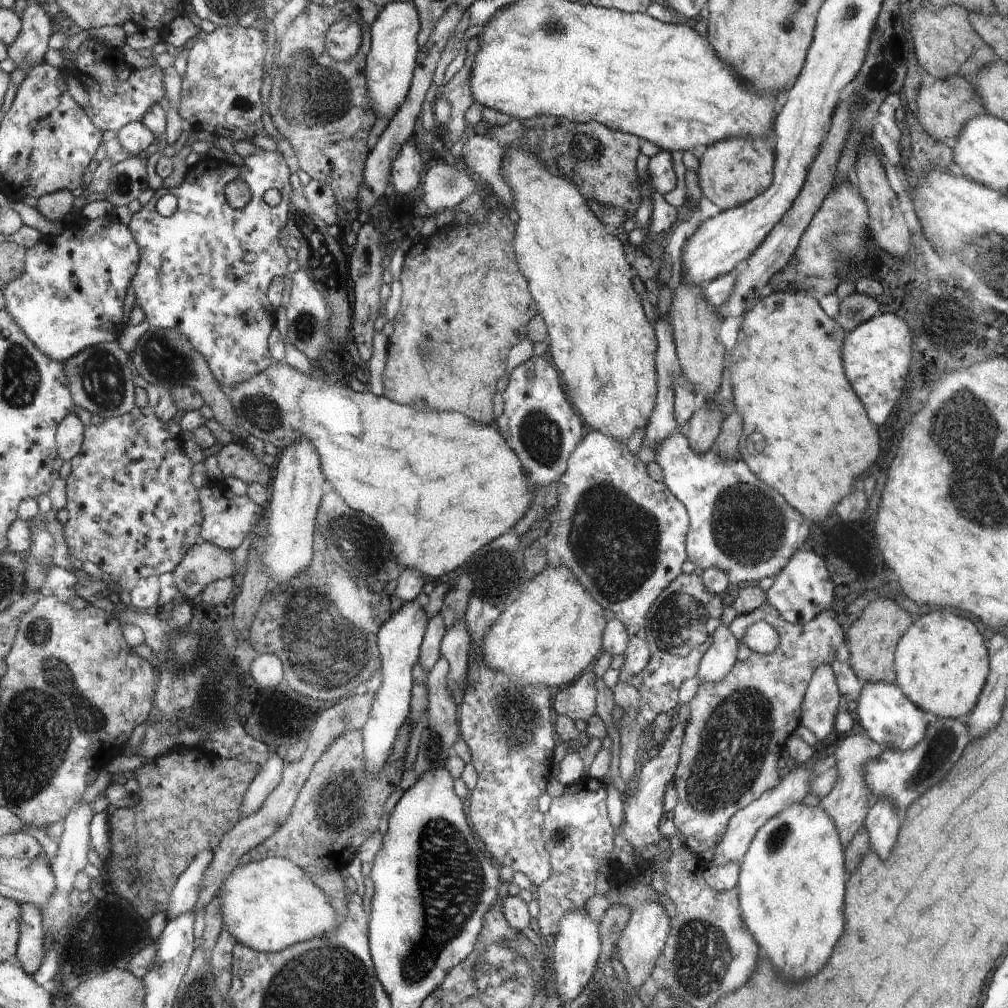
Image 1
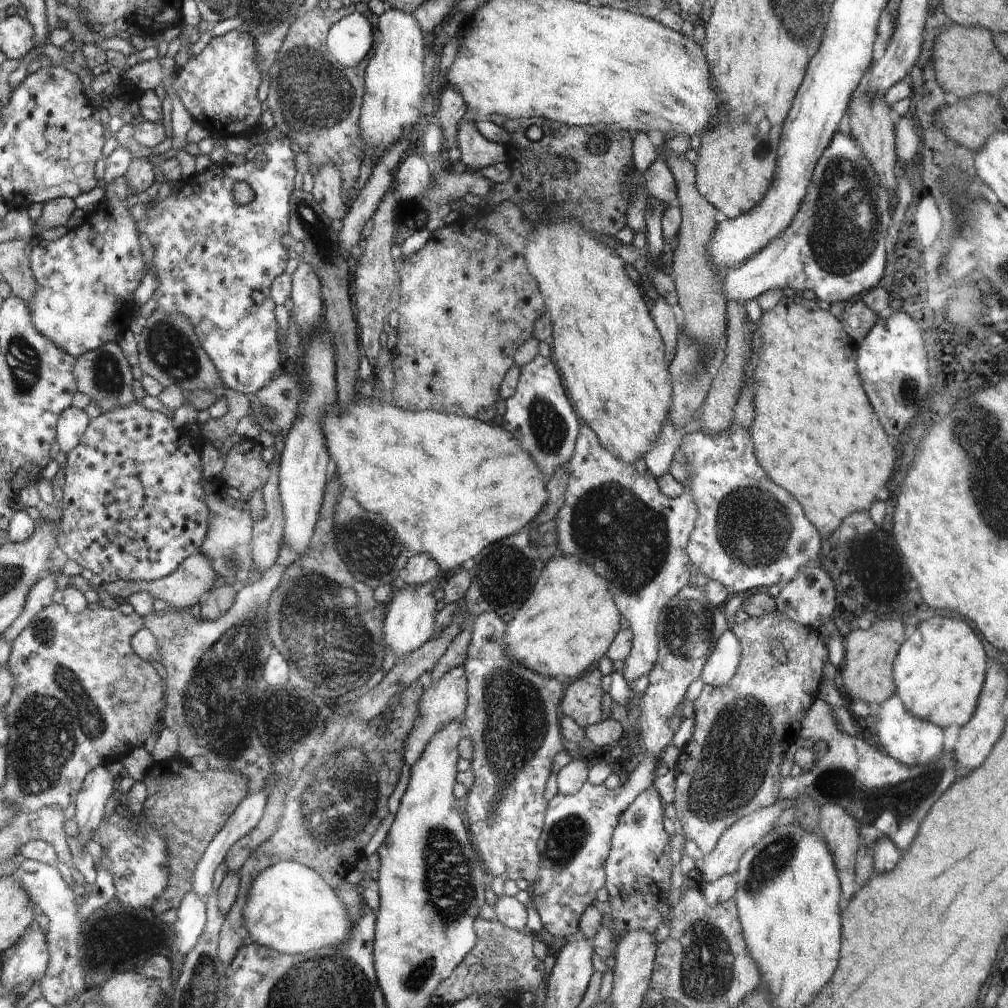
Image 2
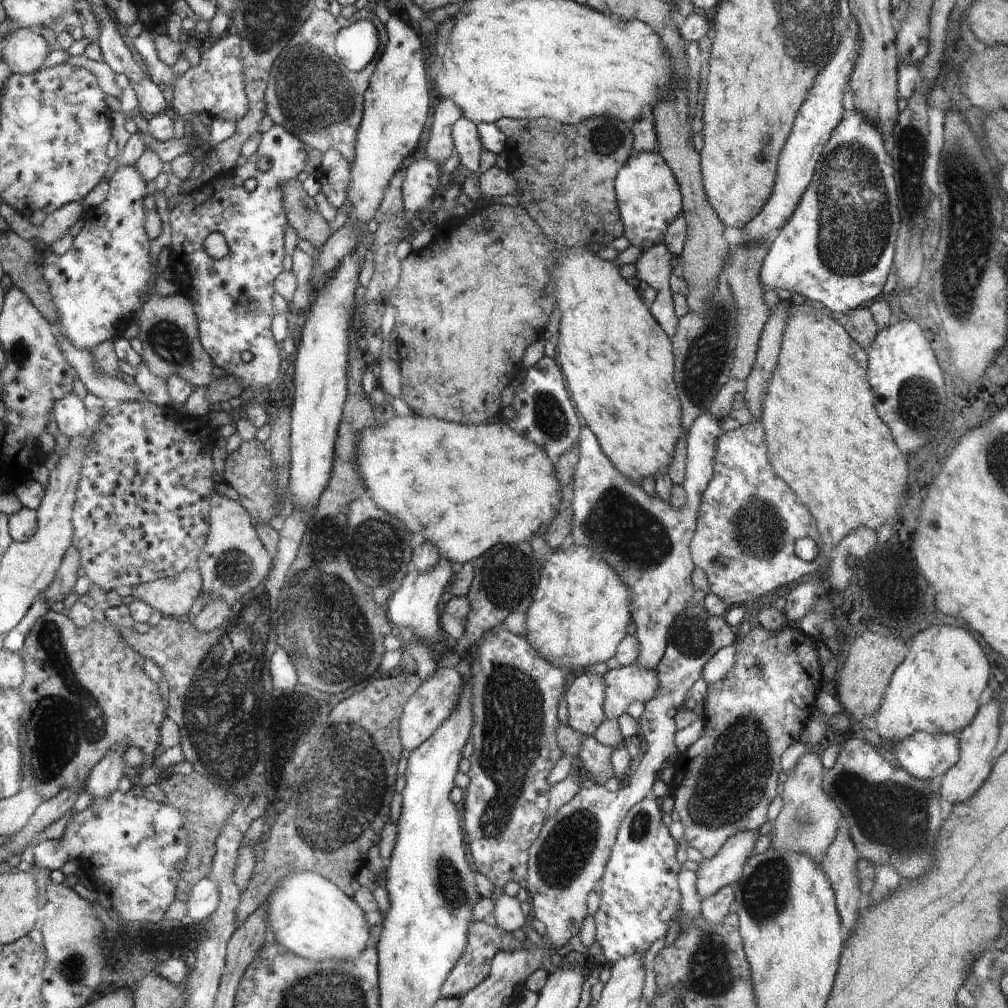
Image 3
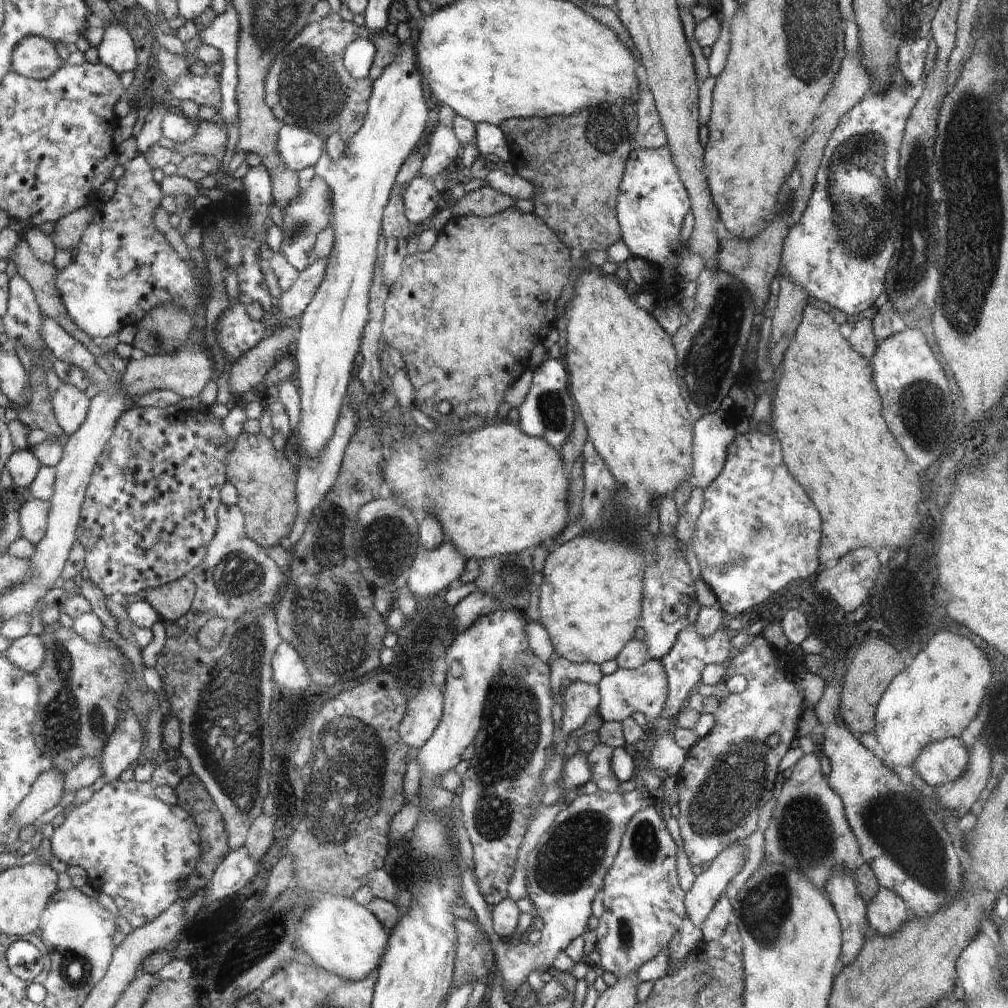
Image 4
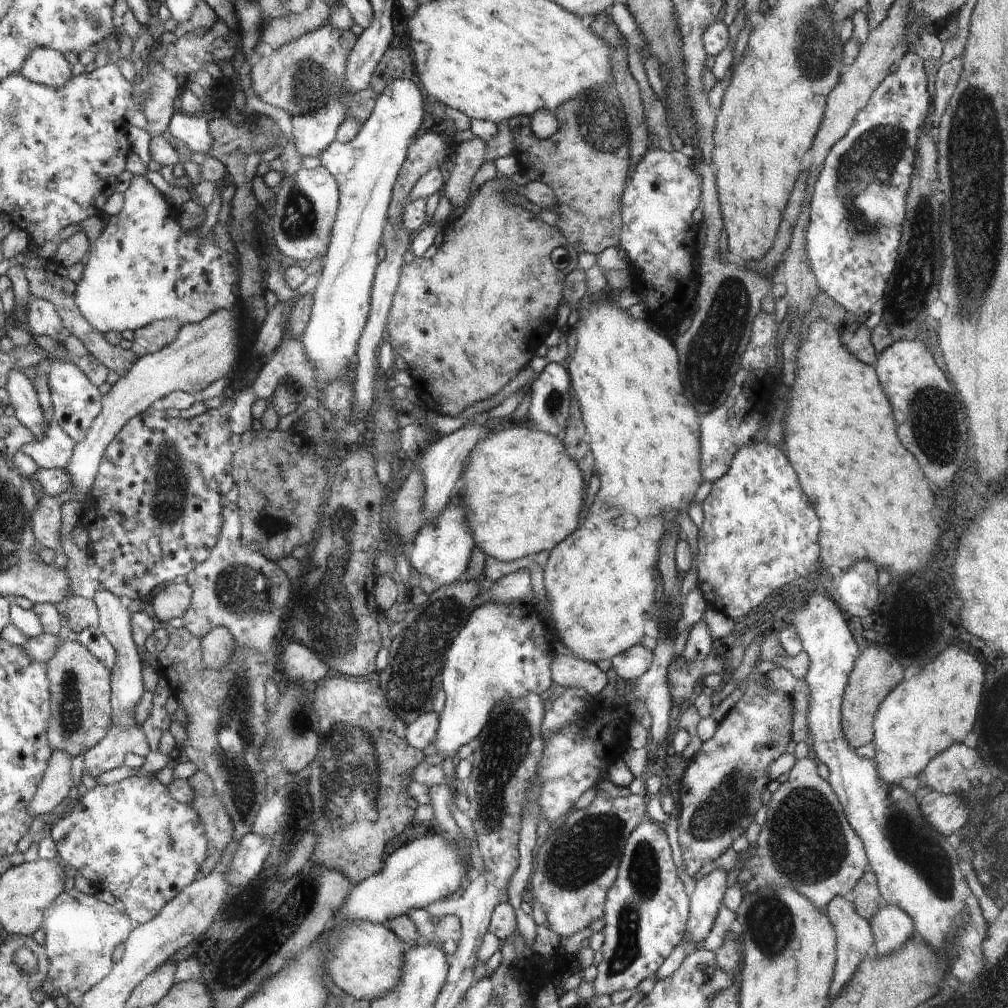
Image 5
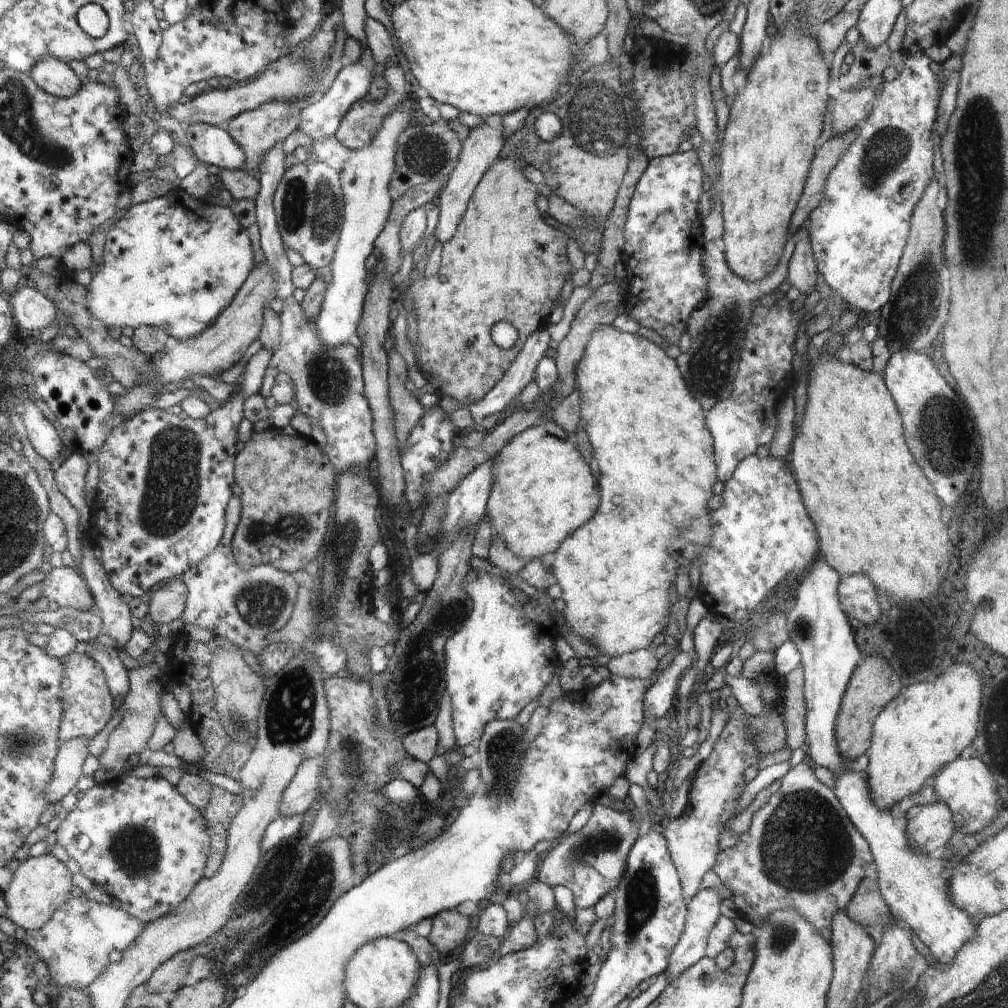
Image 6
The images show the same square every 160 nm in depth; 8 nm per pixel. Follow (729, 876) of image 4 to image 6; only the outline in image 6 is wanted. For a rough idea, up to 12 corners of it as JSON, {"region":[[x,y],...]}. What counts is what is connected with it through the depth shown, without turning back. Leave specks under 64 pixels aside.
{"region":[[700,890],[666,970],[675,981],[706,956],[721,915],[718,890]]}

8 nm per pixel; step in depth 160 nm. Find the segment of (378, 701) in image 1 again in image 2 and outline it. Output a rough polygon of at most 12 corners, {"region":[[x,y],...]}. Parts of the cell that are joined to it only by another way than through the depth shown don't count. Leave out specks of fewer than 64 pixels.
{"region":[[438,579],[393,594],[384,642],[395,656],[420,649],[435,630]]}

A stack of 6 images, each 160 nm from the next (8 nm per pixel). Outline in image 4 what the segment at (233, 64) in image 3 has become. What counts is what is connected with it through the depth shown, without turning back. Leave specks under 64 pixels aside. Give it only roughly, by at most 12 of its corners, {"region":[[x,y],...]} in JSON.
{"region":[[222,66],[182,74],[169,90],[200,109],[221,108]]}

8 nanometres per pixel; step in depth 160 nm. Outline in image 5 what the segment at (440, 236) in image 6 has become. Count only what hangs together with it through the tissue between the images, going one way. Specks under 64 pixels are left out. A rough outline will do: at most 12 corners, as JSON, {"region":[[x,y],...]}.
{"region":[[460,140],[444,186],[453,207],[471,198],[471,182],[484,163],[484,140]]}

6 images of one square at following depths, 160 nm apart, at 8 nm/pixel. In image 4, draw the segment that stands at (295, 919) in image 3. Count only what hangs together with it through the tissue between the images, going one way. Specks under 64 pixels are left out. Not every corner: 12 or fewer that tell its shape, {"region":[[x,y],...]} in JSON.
{"region":[[317,889],[298,948],[350,982],[377,974],[388,934],[352,898]]}

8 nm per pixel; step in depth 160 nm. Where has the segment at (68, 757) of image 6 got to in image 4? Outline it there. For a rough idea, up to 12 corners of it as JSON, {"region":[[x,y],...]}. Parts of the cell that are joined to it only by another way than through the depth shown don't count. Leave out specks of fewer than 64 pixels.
{"region":[[46,767],[13,820],[25,828],[62,802],[60,770]]}

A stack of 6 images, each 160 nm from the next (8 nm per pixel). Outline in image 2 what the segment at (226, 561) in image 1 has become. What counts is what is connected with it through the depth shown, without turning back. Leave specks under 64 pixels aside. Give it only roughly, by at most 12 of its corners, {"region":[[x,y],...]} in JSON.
{"region":[[200,551],[159,581],[118,580],[103,588],[114,598],[150,592],[188,611],[217,578]]}

